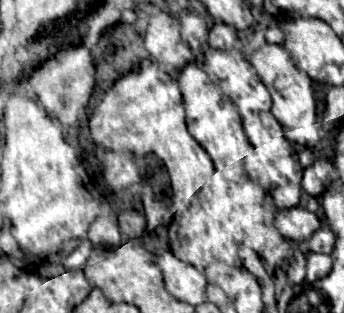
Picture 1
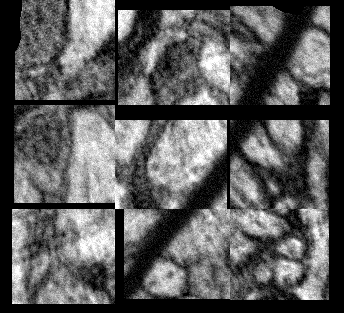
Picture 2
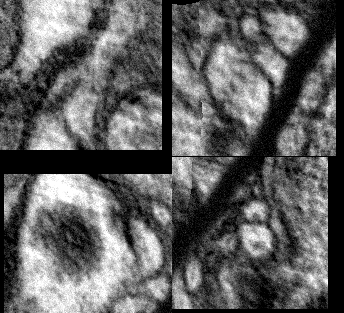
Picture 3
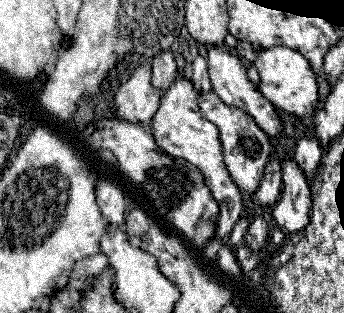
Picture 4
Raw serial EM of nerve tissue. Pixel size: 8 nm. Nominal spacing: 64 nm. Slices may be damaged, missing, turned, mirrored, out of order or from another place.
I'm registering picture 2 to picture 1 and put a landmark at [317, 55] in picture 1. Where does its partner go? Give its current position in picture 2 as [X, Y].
[315, 63]

